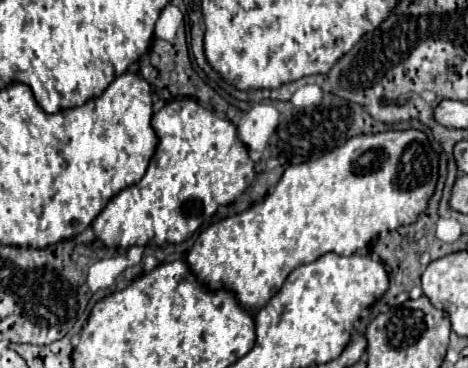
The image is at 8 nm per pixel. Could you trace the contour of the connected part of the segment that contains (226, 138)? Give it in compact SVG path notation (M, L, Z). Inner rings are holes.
M176 99L168 101L154 117L152 127L160 137L158 149L148 165L144 177L112 197L106 209L96 217L94 231L98 239L116 249L128 249L132 245L164 245L164 243L182 243L192 237L206 217L214 215L220 205L236 201L256 179L256 165L248 155L246 145L238 137L236 125L230 119L216 115L214 111L202 107L194 99Z

